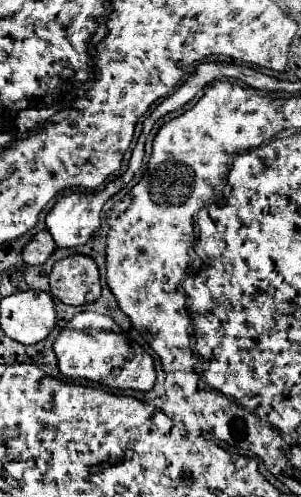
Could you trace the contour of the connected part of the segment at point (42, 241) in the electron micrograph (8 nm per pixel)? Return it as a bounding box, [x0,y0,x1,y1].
[22,229,56,265]

